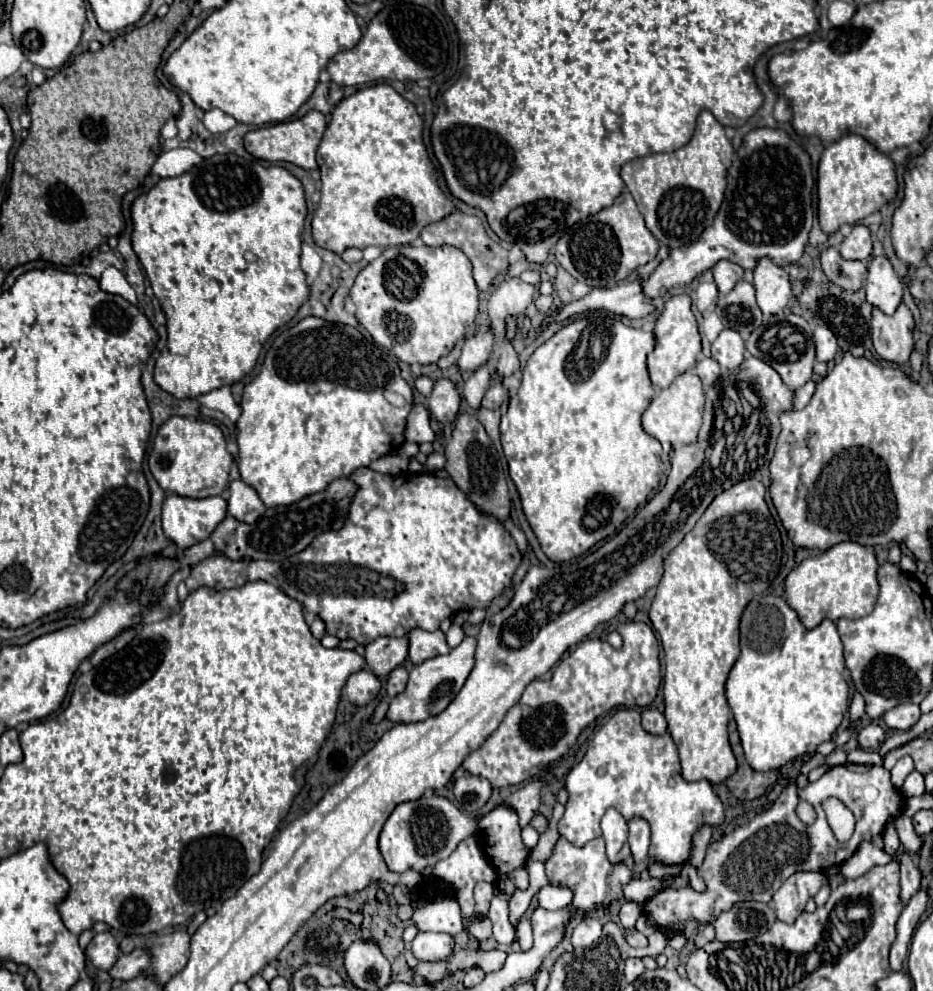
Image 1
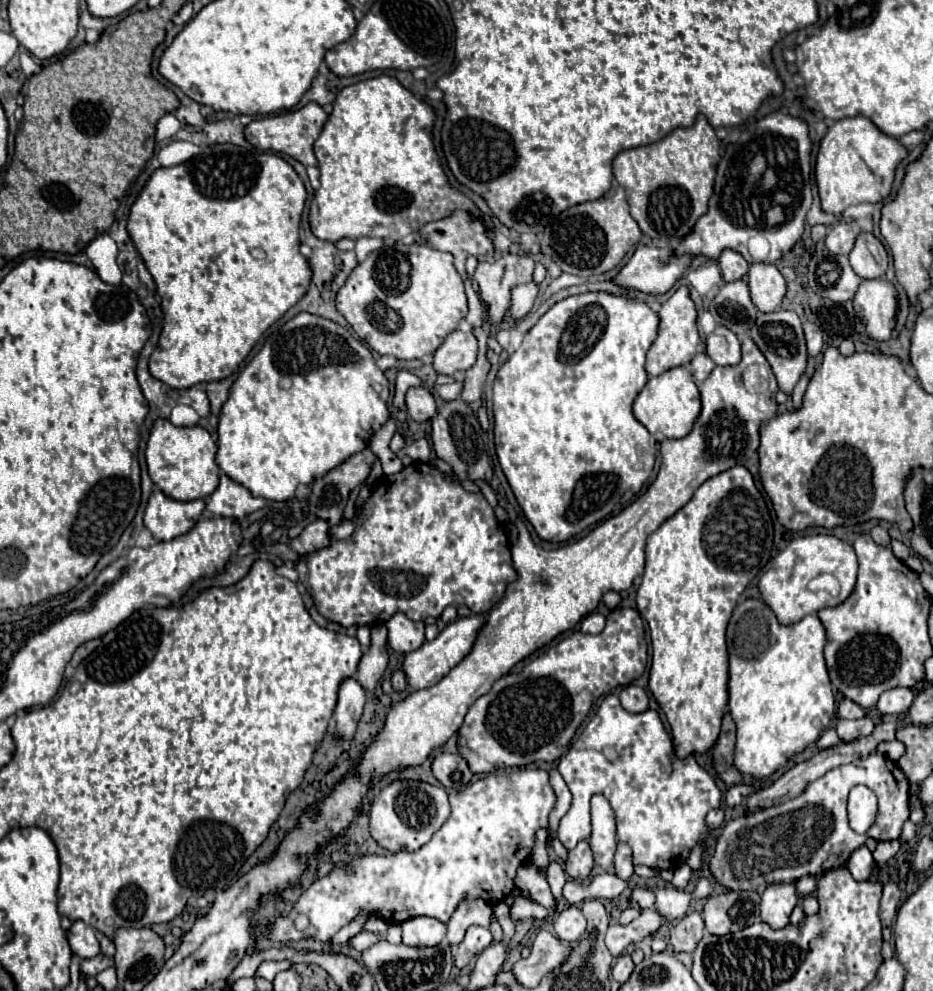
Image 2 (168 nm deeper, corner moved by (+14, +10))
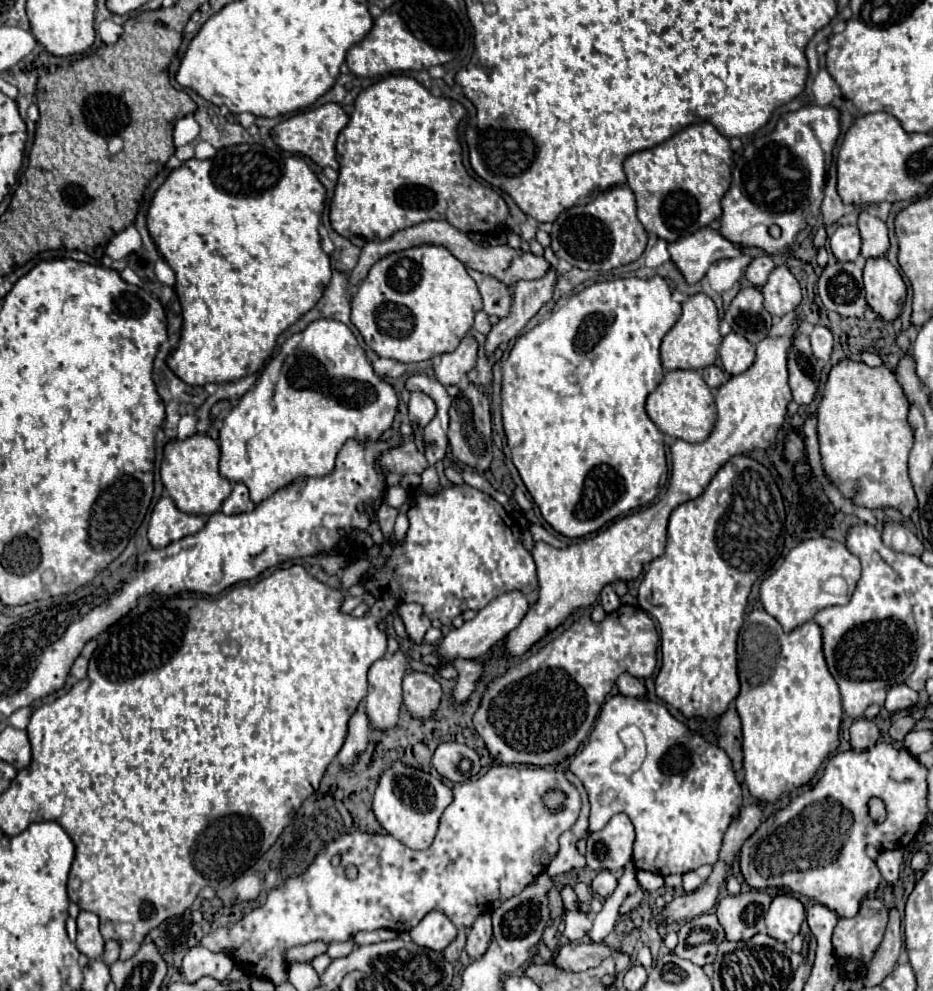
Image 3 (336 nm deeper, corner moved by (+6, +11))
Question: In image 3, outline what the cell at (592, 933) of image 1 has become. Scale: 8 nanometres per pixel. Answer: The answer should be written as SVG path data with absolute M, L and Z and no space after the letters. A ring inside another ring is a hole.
M567 911L565 913L565 931L563 935L569 939L569 941L579 941L581 937L585 937L589 933L589 929L593 927L593 921L581 913L581 911Z

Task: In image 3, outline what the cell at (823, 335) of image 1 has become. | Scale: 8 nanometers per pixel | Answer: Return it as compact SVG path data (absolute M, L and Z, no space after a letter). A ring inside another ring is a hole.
M815 327L809 335L813 355L821 361L829 361L831 351L833 351L833 335L827 327Z

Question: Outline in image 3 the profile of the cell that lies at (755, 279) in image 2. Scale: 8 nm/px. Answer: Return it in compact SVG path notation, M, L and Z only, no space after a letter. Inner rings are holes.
M775 267L761 293L765 297L763 305L773 317L783 317L801 303L801 287L787 267Z

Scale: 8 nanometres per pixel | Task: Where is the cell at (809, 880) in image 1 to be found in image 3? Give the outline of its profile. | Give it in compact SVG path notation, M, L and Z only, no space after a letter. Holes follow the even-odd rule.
M779 895L771 901L769 913L765 917L767 933L781 943L791 943L791 939L799 933L803 921L805 921L803 905L797 899L785 895Z

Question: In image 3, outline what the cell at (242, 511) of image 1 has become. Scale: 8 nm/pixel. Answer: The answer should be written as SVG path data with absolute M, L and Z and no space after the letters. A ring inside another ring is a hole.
M237 483L233 485L233 493L225 499L221 511L225 515L237 515L237 513L247 513L247 511L253 511L255 509L255 503L249 499L249 491L245 485Z

